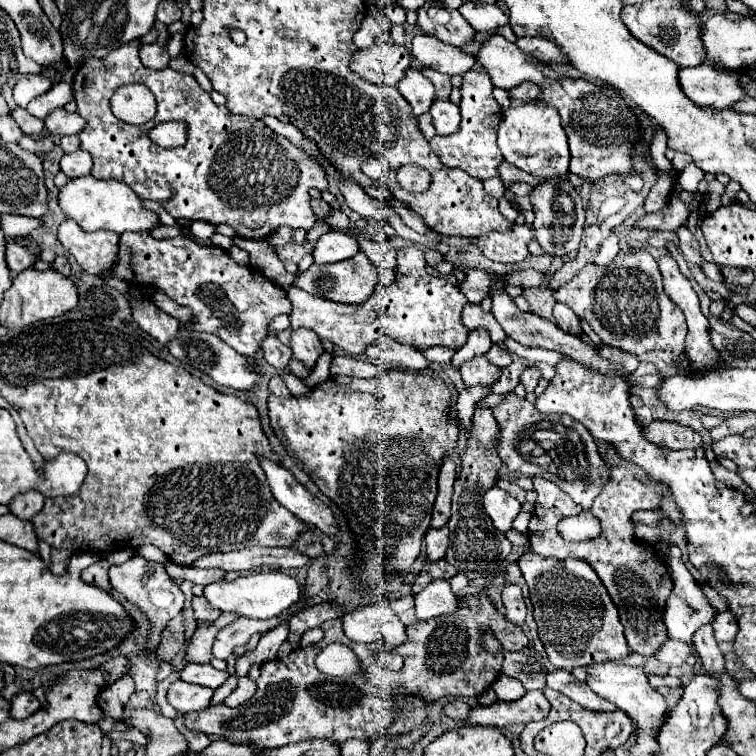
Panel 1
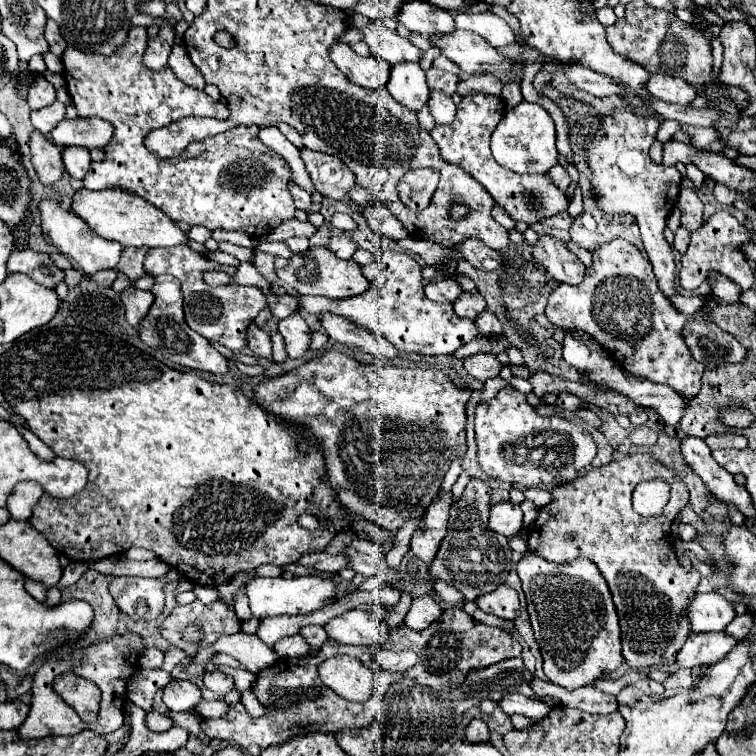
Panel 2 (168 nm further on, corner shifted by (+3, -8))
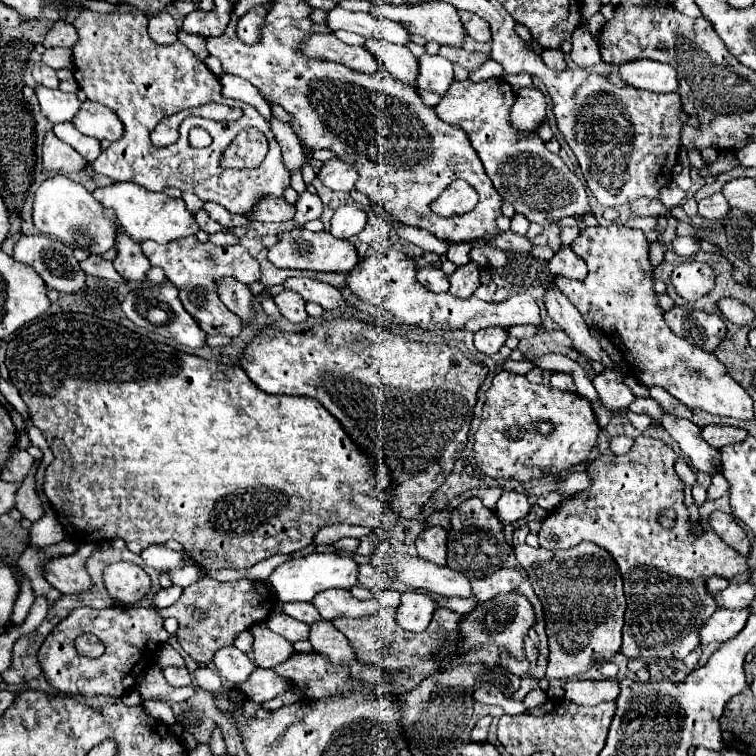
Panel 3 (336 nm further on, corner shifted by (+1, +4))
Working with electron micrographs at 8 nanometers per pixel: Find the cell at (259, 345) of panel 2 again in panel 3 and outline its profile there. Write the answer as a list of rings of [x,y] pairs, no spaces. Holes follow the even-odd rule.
[[[222,278],[218,280],[218,298],[222,304],[238,314],[242,320],[252,318],[252,292],[246,284],[234,280],[234,278]]]

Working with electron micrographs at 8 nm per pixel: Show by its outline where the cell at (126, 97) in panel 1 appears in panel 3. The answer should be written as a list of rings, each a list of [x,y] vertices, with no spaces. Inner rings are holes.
[[[86,100],[80,108],[80,112],[74,116],[74,126],[86,134],[86,136],[94,136],[98,140],[118,140],[118,136],[122,136],[122,122],[118,120],[118,116],[92,100]]]

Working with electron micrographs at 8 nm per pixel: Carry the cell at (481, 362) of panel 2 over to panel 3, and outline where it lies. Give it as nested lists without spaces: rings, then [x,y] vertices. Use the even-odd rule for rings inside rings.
[[[490,326],[474,334],[474,344],[484,354],[496,354],[508,338],[508,330],[502,326]]]

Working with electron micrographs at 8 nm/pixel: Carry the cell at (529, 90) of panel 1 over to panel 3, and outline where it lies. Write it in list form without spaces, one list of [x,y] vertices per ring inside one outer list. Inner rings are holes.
[[[545,49],[541,54],[541,58],[550,69],[556,71],[565,71],[567,69],[564,54],[560,49]]]

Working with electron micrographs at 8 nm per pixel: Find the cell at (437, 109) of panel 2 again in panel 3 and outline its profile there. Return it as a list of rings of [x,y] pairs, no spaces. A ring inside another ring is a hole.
[[[422,54],[418,58],[418,88],[444,96],[454,78],[452,62],[442,56]]]

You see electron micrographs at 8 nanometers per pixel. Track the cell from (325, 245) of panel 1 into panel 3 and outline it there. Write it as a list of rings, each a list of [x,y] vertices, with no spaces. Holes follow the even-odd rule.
[[[354,204],[340,206],[334,216],[332,216],[332,226],[330,232],[336,238],[352,238],[366,226],[366,212]]]

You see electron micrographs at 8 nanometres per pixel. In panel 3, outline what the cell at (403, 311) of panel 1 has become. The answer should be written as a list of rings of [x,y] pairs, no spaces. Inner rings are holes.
[[[388,248],[384,254],[364,258],[358,262],[354,272],[348,276],[346,286],[364,302],[382,306],[390,310],[396,318],[404,320],[406,324],[418,324],[424,330],[472,330],[478,332],[488,326],[516,326],[516,324],[540,324],[540,310],[536,300],[530,294],[514,294],[504,302],[490,304],[482,302],[476,296],[470,298],[454,298],[450,294],[434,294],[426,290],[416,280],[416,266],[410,256],[406,256],[400,250]]]

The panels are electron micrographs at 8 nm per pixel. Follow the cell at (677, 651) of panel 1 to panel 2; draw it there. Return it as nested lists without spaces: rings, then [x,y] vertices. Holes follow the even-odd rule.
[[[706,632],[690,634],[684,642],[684,648],[676,654],[676,664],[684,668],[694,668],[702,664],[720,662],[732,648],[736,640],[726,636],[726,632]]]

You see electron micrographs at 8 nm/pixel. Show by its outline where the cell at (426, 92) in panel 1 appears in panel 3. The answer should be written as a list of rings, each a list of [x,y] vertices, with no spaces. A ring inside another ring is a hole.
[[[364,40],[364,48],[368,48],[376,56],[376,60],[388,68],[388,72],[394,78],[416,86],[418,62],[406,46],[398,46],[386,40]]]

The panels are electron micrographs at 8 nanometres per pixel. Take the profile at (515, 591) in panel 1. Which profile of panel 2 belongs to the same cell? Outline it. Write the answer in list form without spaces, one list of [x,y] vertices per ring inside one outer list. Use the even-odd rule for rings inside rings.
[[[498,586],[494,592],[476,598],[476,602],[478,608],[482,608],[484,612],[490,612],[504,620],[516,620],[520,616],[518,594],[510,586]]]

